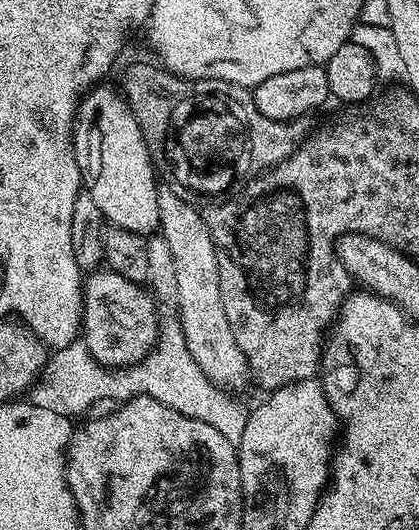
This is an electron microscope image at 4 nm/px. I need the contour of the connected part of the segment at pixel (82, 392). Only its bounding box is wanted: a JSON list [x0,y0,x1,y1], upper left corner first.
[27,340,125,419]

